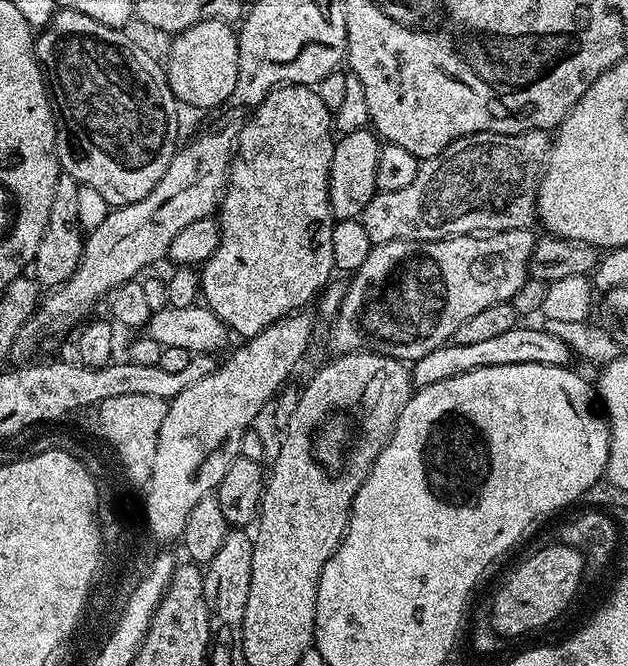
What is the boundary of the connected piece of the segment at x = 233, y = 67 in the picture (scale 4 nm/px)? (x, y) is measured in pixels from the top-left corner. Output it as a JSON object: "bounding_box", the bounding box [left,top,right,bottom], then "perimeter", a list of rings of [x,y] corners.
{"bounding_box":[166,20,238,110],"perimeter":[[[203,20],[184,32],[172,36],[169,58],[166,61],[168,85],[181,104],[189,104],[203,110],[227,105],[232,98],[234,82],[238,82],[238,36],[233,25],[226,20]]]}

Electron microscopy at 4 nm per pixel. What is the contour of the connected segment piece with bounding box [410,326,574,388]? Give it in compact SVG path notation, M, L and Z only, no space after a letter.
M517 326L505 330L503 334L483 342L458 344L449 342L430 350L422 358L418 358L411 365L412 383L416 388L425 388L434 382L442 382L446 378L454 378L458 374L466 374L482 366L514 366L515 364L541 364L542 366L558 366L563 368L571 365L574 355L570 346L554 334L548 332L547 327L523 328Z

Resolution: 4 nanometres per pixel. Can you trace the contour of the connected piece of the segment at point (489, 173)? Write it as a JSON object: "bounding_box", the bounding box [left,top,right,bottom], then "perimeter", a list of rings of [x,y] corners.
{"bounding_box":[358,130,550,246],"perimeter":[[[537,130],[534,132],[515,132],[514,134],[498,134],[497,132],[475,132],[469,136],[463,136],[454,141],[446,150],[442,150],[437,156],[429,156],[420,160],[420,169],[410,182],[410,186],[403,190],[390,190],[389,192],[377,192],[374,198],[366,206],[366,210],[358,219],[362,226],[366,226],[366,234],[370,234],[370,242],[375,246],[394,242],[395,240],[445,240],[451,236],[474,236],[477,234],[491,234],[493,232],[505,232],[515,228],[527,228],[537,219],[536,214],[536,191],[540,188],[544,165],[548,158],[550,136],[547,131]]]}

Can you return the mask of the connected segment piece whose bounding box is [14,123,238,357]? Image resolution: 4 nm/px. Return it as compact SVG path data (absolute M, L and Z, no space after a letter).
M234 123L218 129L217 132L208 132L205 136L197 135L195 138L189 139L185 143L189 144L185 148L183 145L174 154L174 158L170 162L166 174L162 174L158 186L154 186L154 190L150 190L150 194L146 194L146 198L142 198L142 202L130 202L121 208L109 210L106 218L102 218L102 222L87 233L84 242L84 257L80 260L78 270L74 270L71 278L62 282L59 288L49 291L37 307L35 316L24 323L24 329L16 339L15 355L17 357L30 355L35 350L36 343L39 342L43 332L52 332L55 328L66 328L80 319L83 321L89 315L87 312L104 295L105 299L113 290L135 281L137 279L135 276L143 268L158 263L160 259L163 261L170 250L170 242L174 242L175 236L186 226L190 226L190 222L198 222L198 218L212 216L219 209L220 202L224 198L224 190L228 186L228 170L232 166L237 135L238 128Z

